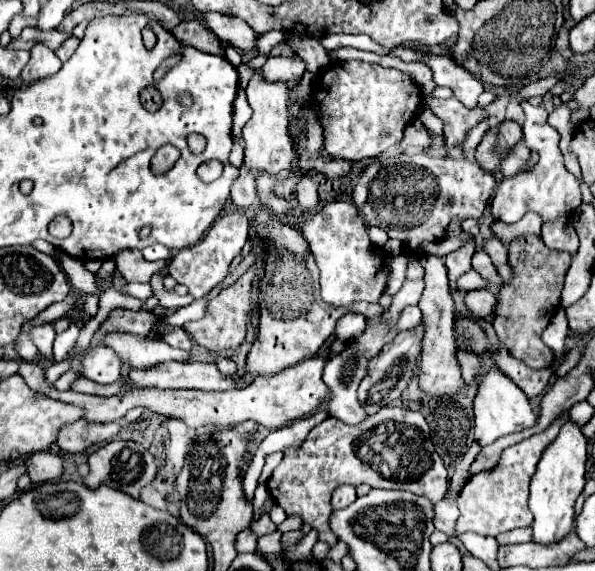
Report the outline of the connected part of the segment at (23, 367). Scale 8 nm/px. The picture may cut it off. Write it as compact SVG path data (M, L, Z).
M314 356L308 358L296 366L290 366L288 370L282 370L276 376L268 378L256 378L252 384L246 388L234 388L230 392L204 392L204 390L160 390L160 388L128 388L122 390L116 396L90 396L90 394L80 394L74 390L60 392L56 390L44 376L44 368L38 364L38 360L32 362L22 362L20 364L20 374L24 376L26 384L32 390L40 390L42 394L56 398L60 402L68 402L74 406L80 406L86 410L86 420L88 422L114 422L122 418L128 410L142 406L148 408L156 414L168 416L168 418L180 418L190 424L220 424L220 426L232 426L240 424L244 420L254 420L270 430L282 428L298 418L304 418L306 414L314 412L320 402L330 394L328 386L322 386L322 368L328 362L328 356Z

